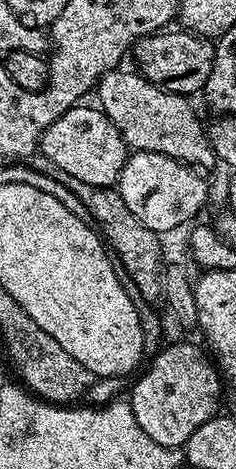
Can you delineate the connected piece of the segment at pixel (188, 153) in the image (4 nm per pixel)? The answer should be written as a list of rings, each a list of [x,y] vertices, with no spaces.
[[[116,69],[107,72],[97,84],[98,106],[109,122],[121,133],[131,151],[152,151],[179,159],[188,167],[204,169],[216,166],[208,128],[191,108],[192,100],[185,95],[161,89],[134,70]]]

